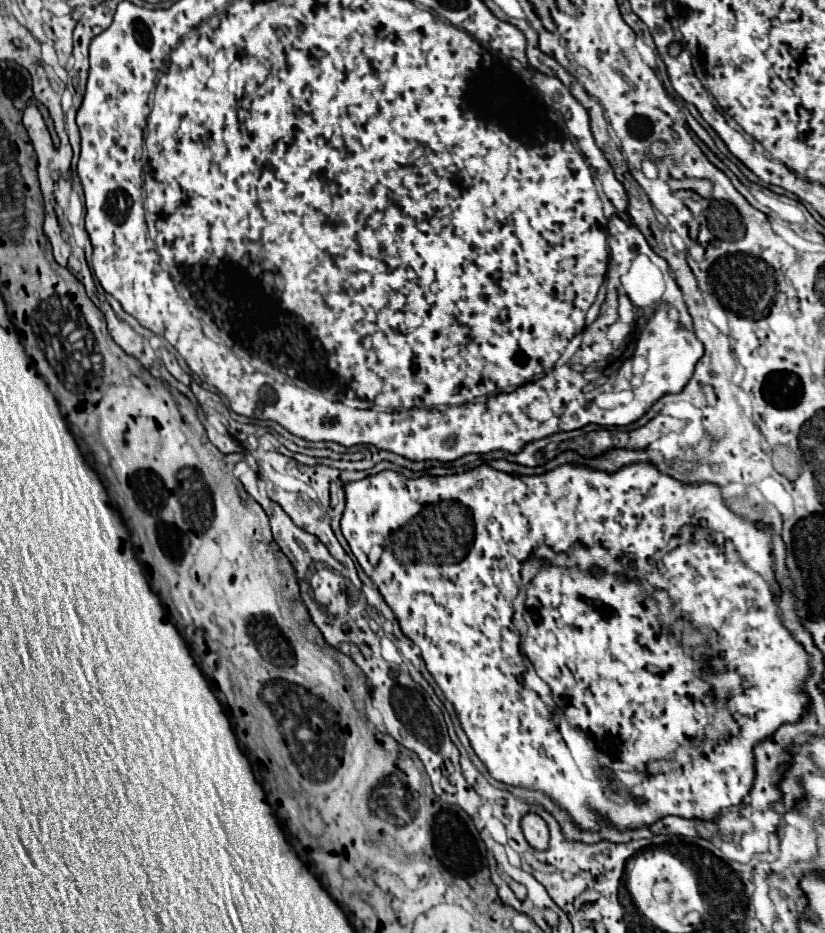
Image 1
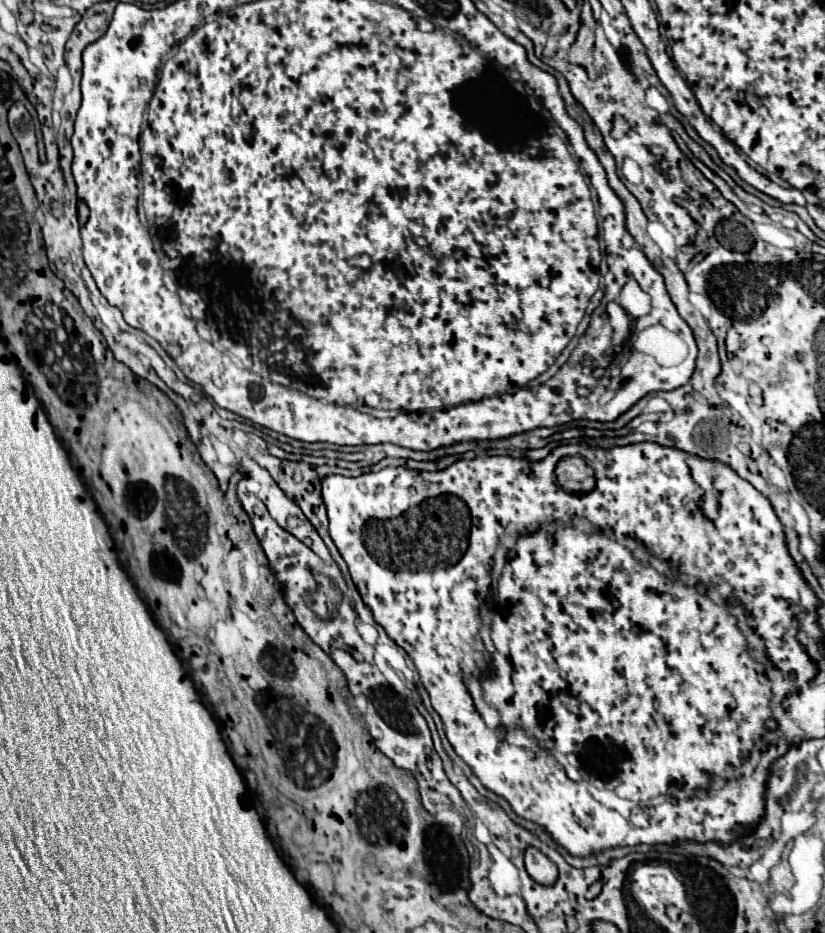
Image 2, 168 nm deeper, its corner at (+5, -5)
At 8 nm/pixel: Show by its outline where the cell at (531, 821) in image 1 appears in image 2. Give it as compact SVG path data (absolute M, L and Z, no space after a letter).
M528 847L526 849L526 857L524 857L524 863L526 863L526 871L528 875L542 883L542 885L552 885L558 877L558 869L556 865L544 855L540 853L536 847Z

